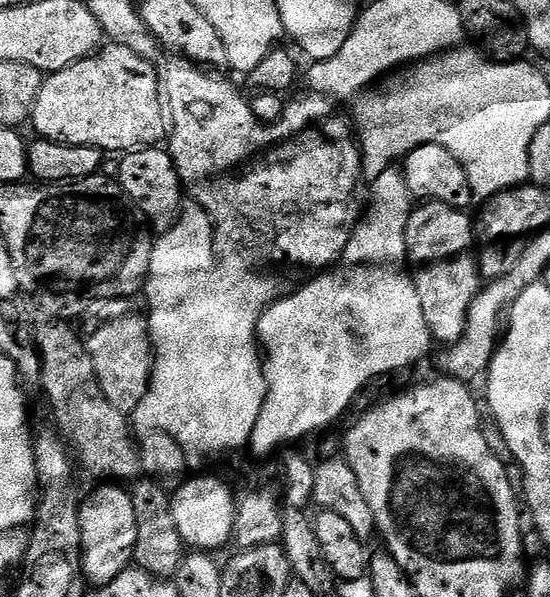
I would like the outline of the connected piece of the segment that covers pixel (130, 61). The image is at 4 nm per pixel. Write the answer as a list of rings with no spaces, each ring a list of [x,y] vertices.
[[[107,44],[91,57],[74,62],[69,68],[58,70],[56,74],[46,75],[43,79],[41,92],[37,92],[37,100],[33,104],[33,112],[29,119],[30,125],[35,125],[35,130],[40,139],[49,142],[68,142],[71,146],[96,146],[98,150],[110,152],[110,150],[119,150],[118,152],[130,152],[140,148],[151,148],[156,144],[162,143],[165,138],[165,106],[161,101],[161,91],[159,88],[159,75],[156,67],[150,66],[141,55],[138,54],[135,46],[124,46],[120,44]]]

